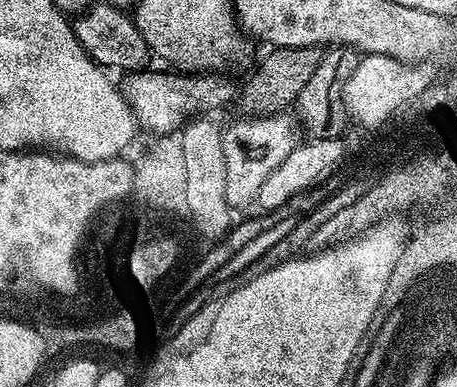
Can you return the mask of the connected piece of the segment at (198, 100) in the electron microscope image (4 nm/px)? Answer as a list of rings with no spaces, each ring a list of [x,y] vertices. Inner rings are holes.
[[[135,70],[125,73],[120,80],[122,97],[130,104],[134,112],[134,122],[139,129],[147,128],[155,137],[166,135],[169,132],[183,127],[186,121],[197,117],[200,113],[213,113],[213,108],[222,108],[230,99],[235,99],[236,84],[229,80],[226,74],[183,74],[177,70],[166,70],[170,72],[150,72],[151,70]]]

